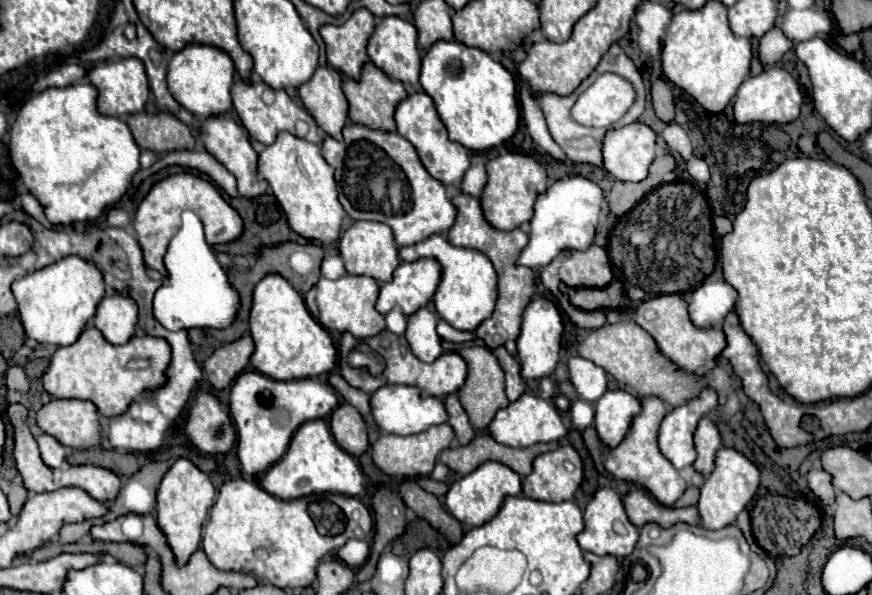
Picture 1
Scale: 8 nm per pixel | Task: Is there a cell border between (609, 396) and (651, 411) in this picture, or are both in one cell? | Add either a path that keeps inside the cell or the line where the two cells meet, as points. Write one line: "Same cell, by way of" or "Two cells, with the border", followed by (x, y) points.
Two cells, with the border (608, 449), (617, 447), (625, 439), (625, 434), (629, 433), (630, 423), (633, 421), (634, 417), (637, 417), (637, 414), (641, 413), (641, 399)

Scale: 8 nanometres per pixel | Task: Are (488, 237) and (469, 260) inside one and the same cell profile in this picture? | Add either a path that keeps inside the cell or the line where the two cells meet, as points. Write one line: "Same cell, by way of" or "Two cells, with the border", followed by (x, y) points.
Two cells, with the border (446, 235), (448, 241), (456, 247), (475, 249), (484, 253), (496, 270), (497, 299), (494, 312), (489, 319), (484, 319), (478, 325), (474, 333)

